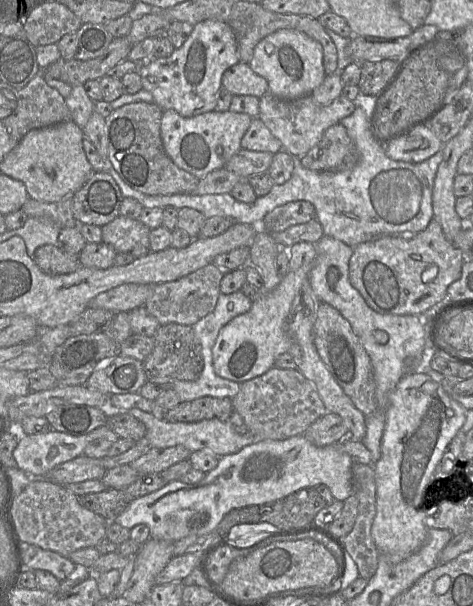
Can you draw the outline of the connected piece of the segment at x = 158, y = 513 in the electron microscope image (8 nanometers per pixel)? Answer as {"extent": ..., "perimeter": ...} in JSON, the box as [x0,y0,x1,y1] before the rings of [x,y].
{"extent":[115,435,353,542],"perimeter":[[[304,435],[283,440],[256,440],[237,453],[219,457],[217,466],[198,483],[186,484],[175,480],[167,482],[155,492],[133,499],[115,522],[130,530],[138,524],[145,524],[149,527],[151,538],[173,542],[188,536],[207,535],[217,528],[222,518],[232,509],[274,502],[302,489],[324,485],[331,491],[334,501],[344,502],[353,494],[352,467],[353,461],[341,443],[319,447]]]}

